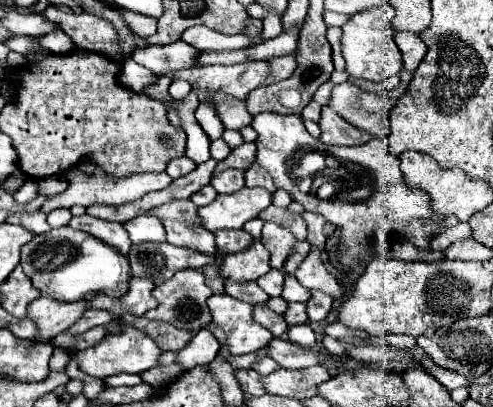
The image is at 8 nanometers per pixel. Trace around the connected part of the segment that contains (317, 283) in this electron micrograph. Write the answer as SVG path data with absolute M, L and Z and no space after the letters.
M312 249L308 253L308 257L302 261L302 265L296 269L294 275L306 289L318 289L318 291L330 295L334 301L344 297L340 283L326 271L326 267L320 259L320 253L316 249Z

